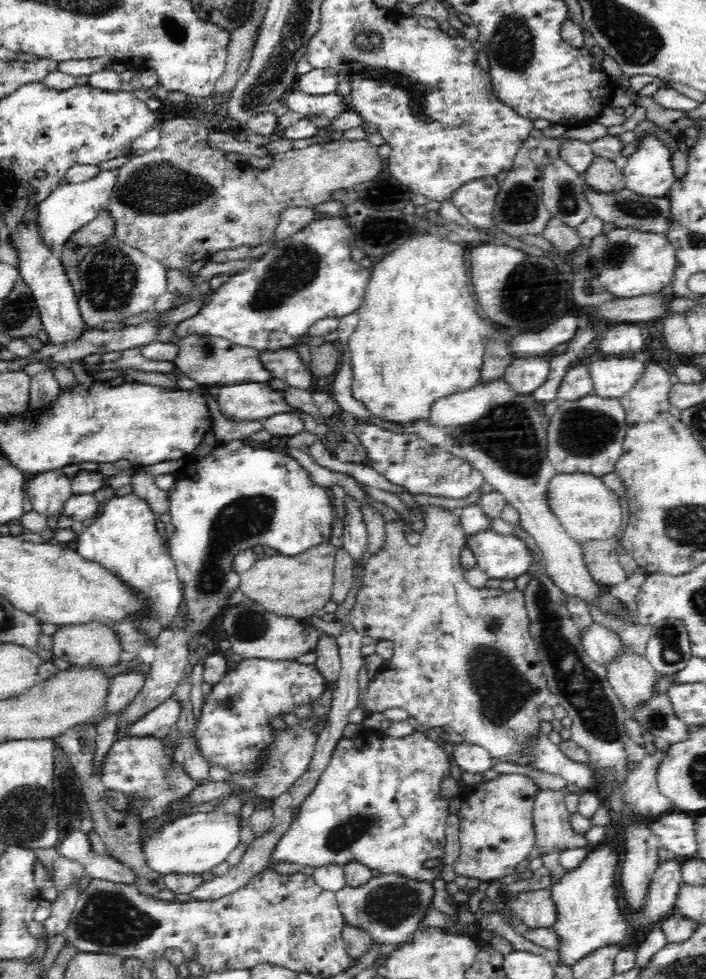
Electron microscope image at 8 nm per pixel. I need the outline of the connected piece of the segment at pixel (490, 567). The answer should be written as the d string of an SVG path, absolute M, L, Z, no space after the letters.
M488 528L468 534L465 542L476 558L475 566L488 578L515 580L530 566L529 549L516 536L505 536Z

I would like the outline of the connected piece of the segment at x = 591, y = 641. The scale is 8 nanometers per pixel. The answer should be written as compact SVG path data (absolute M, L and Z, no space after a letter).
M593 621L584 628L582 644L594 661L605 666L605 662L620 650L622 640L606 625Z

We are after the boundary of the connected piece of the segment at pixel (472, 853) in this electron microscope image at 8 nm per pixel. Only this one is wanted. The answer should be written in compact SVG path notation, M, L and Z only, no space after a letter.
M500 773L498 778L485 781L471 789L463 797L461 810L458 812L460 819L460 856L452 864L456 874L468 876L468 878L478 878L481 882L489 882L515 874L520 862L524 862L534 849L536 837L534 837L533 809L539 794L539 787L536 782L530 776L524 776L524 774Z

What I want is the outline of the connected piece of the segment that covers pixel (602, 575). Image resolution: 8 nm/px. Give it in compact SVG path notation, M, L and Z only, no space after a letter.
M614 540L588 541L581 545L583 559L592 577L600 584L614 586L628 578L619 565Z

